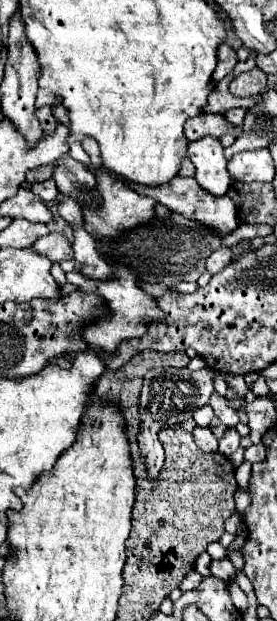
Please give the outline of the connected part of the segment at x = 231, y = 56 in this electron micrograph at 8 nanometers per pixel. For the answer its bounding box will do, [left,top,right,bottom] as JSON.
[212,43,238,85]

